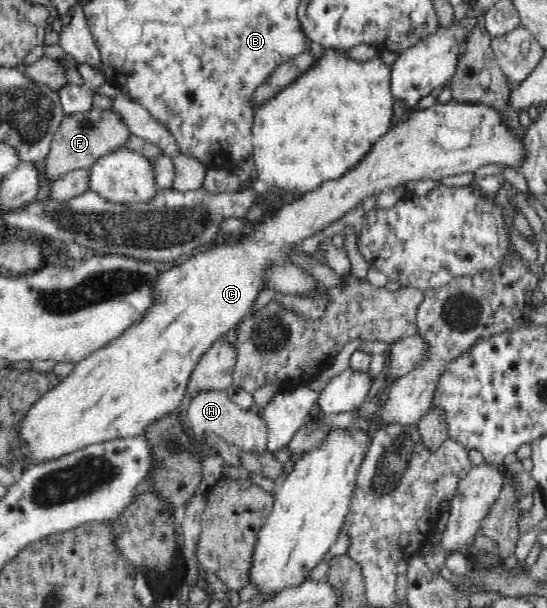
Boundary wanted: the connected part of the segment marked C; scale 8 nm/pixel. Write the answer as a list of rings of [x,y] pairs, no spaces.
[[[455,102],[436,103],[426,109],[410,111],[409,114],[408,121],[392,127],[350,171],[346,171],[346,175],[326,180],[300,199],[282,205],[274,215],[266,217],[262,225],[254,227],[254,231],[242,237],[238,243],[228,241],[224,245],[212,247],[210,251],[198,253],[192,259],[172,267],[170,271],[160,271],[154,275],[156,279],[151,285],[151,304],[143,311],[141,318],[124,328],[110,343],[76,363],[72,371],[37,399],[28,411],[26,419],[21,423],[21,435],[29,448],[32,448],[33,459],[36,460],[33,464],[58,459],[59,456],[90,444],[138,436],[152,420],[174,411],[183,400],[191,373],[203,353],[229,329],[236,328],[244,316],[250,313],[262,289],[262,271],[272,263],[280,266],[280,261],[286,261],[286,247],[300,245],[304,237],[322,231],[352,207],[360,205],[364,197],[374,193],[379,195],[384,189],[392,189],[418,179],[440,180],[450,175],[476,171],[484,165],[512,165],[517,169],[522,163],[524,144],[492,107]]]

